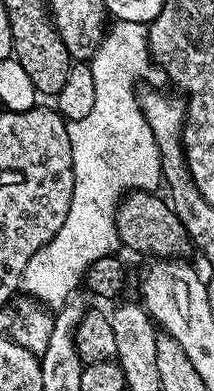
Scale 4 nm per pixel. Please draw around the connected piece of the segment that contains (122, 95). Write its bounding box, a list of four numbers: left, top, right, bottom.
[23,20,166,310]

